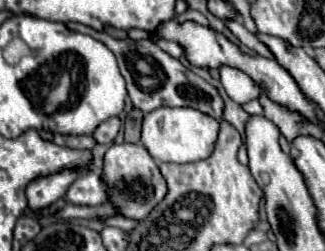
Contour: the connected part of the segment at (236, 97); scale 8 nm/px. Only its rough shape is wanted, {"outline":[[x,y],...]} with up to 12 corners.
{"outline":[[221,65],[227,95],[239,105],[257,99],[261,87],[237,67]]}

